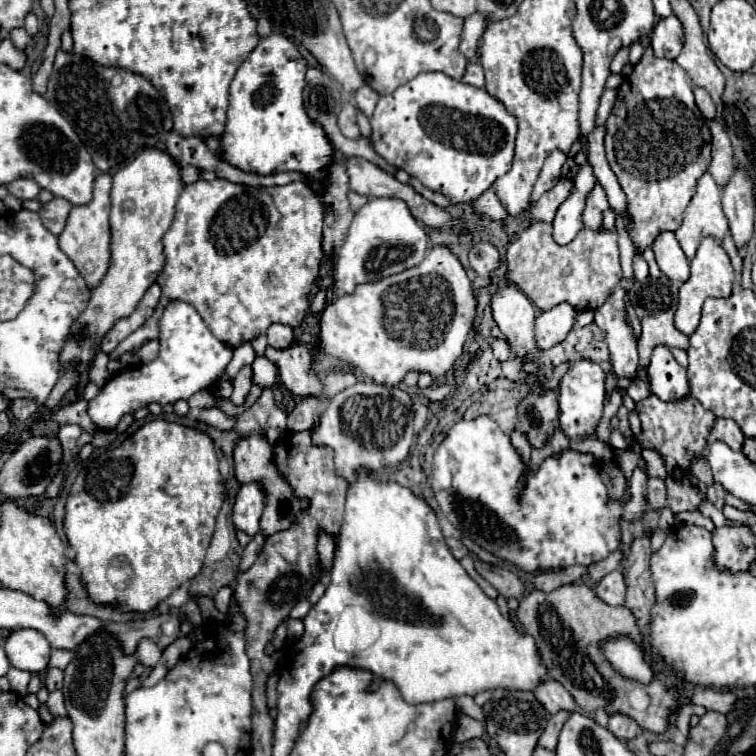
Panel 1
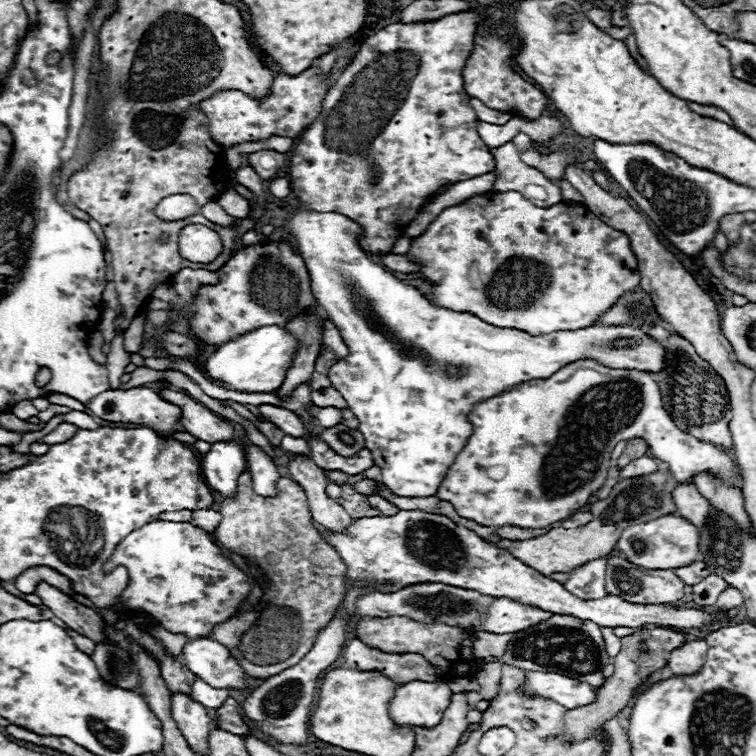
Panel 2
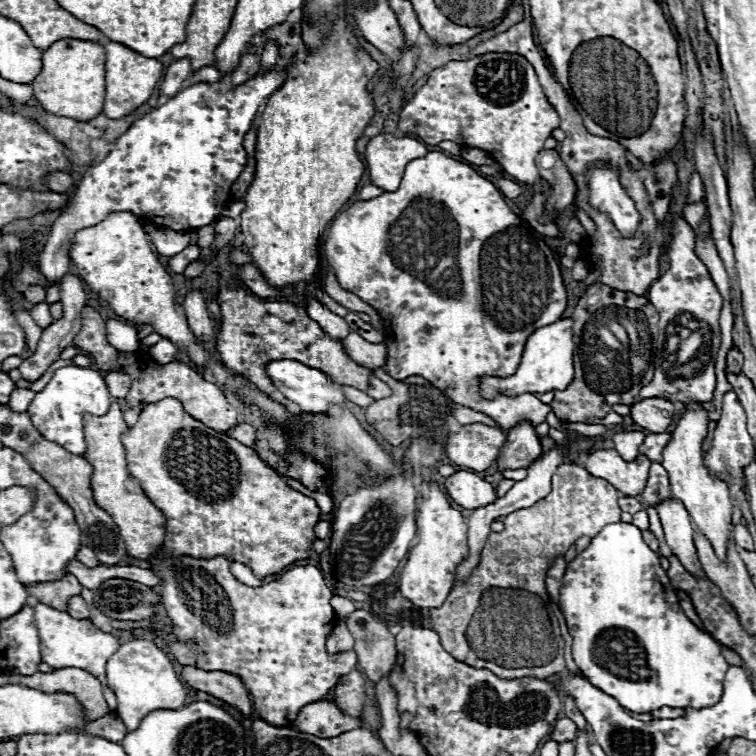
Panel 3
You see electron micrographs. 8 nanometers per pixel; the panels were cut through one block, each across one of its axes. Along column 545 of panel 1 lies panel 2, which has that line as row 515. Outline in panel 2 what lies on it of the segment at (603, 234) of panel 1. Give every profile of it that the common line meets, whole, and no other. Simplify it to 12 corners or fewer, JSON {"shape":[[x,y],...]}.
{"shape":[[302,488],[220,504],[220,546],[270,584],[210,636],[250,678],[298,664],[342,602],[346,564]]}

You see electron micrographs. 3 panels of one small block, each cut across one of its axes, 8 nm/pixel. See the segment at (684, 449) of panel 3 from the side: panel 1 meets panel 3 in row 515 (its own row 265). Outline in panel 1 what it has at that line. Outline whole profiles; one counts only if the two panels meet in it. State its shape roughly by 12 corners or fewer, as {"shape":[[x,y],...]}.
{"shape":[[702,238],[678,292],[674,324],[692,334],[708,296],[726,298],[734,270],[722,242]]}

